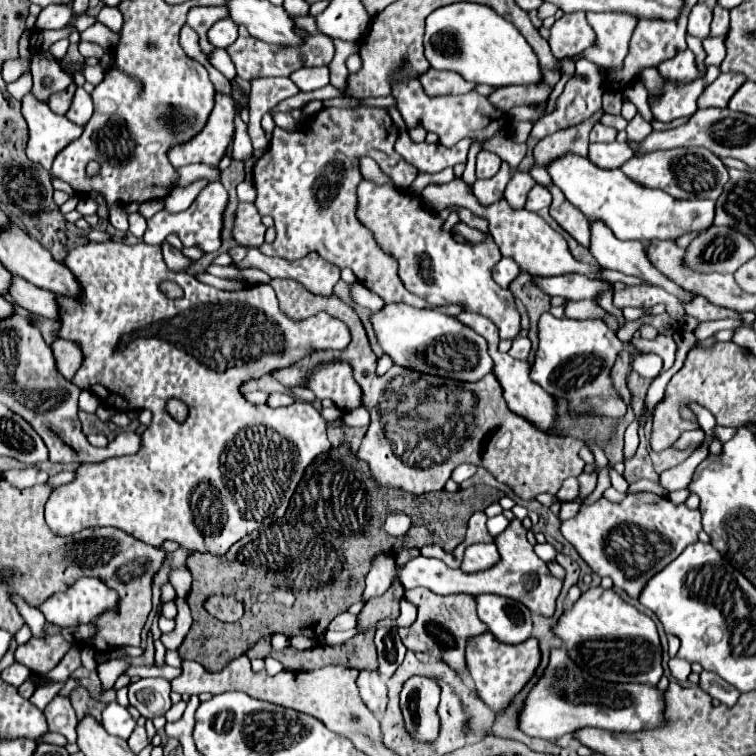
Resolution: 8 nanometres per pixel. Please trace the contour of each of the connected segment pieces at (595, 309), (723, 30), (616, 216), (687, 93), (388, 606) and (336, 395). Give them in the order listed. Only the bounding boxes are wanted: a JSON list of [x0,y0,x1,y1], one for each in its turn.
[[565,300,619,330],[711,6,729,36],[549,154,715,240],[649,78,705,122],[359,582,403,626],[305,360,363,412]]

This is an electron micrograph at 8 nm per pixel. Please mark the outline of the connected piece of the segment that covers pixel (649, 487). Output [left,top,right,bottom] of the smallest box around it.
[627,480,667,496]

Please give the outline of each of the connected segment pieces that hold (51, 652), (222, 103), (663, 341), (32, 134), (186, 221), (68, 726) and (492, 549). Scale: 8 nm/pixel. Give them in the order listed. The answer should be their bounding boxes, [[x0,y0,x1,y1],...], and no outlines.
[[15,636,71,674],[169,92,235,168],[632,334,677,373],[23,94,83,170],[143,183,229,252],[45,694,79,742],[461,544,499,574]]

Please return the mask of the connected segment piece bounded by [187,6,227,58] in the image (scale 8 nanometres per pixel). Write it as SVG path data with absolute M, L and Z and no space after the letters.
M195 6L189 10L187 14L187 24L199 34L199 46L201 52L209 58L209 54L213 54L213 44L207 42L207 30L217 22L223 20L227 14L225 6Z

